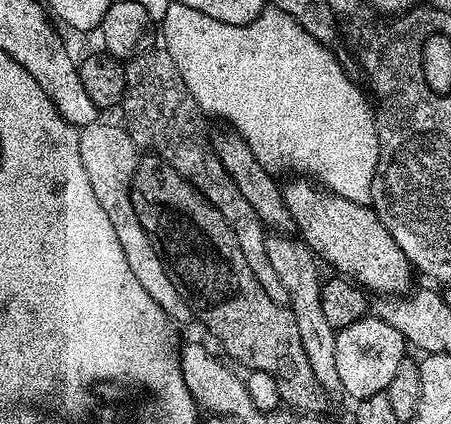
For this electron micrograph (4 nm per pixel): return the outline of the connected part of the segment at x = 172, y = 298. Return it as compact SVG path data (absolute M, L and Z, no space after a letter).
M97 121L79 128L80 152L86 177L90 179L94 197L98 197L98 205L106 209L114 225L114 233L122 245L122 253L126 253L126 261L130 261L130 269L134 269L134 277L138 277L142 289L146 289L146 293L150 293L150 297L154 297L154 301L162 305L169 319L177 324L184 323L190 319L188 305L178 293L178 289L174 289L158 253L152 247L151 237L142 229L136 215L136 206L132 204L132 179L136 174L138 148L123 126L115 127L112 123L104 122Z

